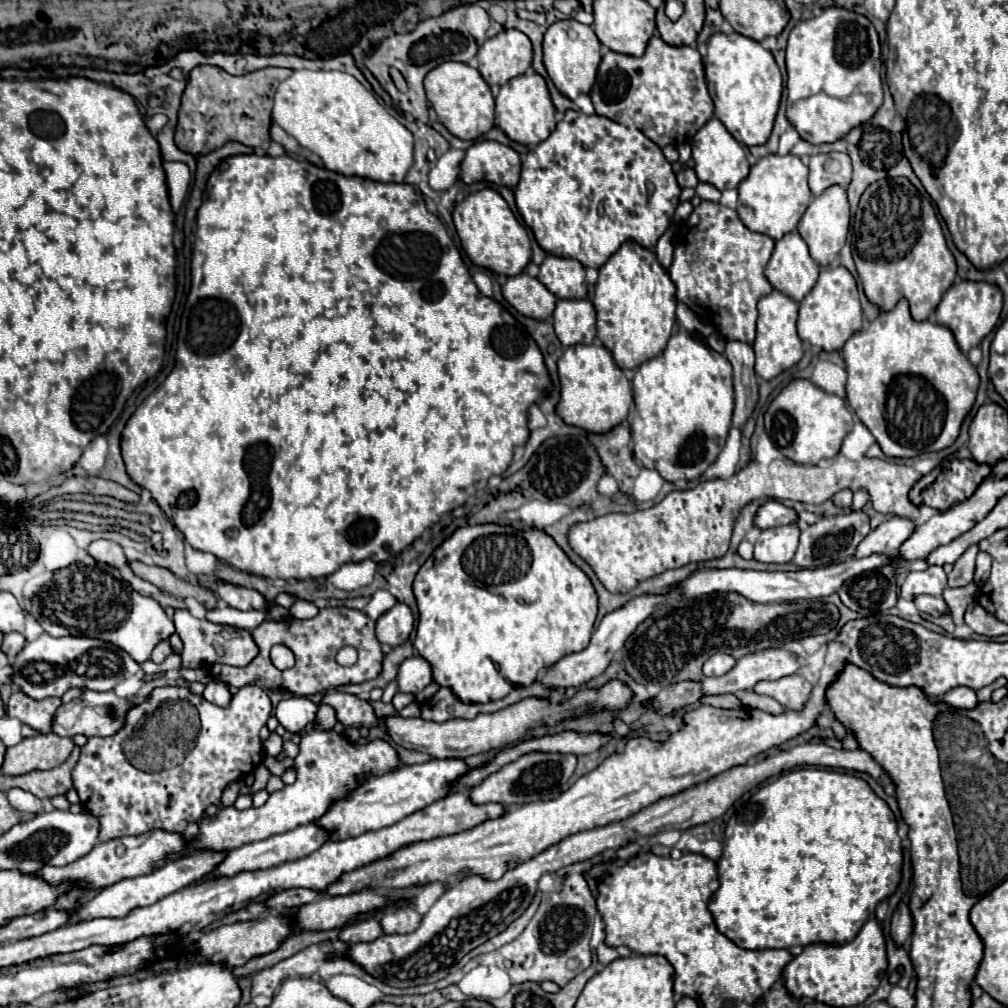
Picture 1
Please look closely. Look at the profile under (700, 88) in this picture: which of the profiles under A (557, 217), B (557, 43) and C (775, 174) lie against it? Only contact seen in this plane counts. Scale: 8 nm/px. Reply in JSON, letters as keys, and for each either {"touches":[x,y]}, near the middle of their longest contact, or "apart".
{"A":{"touches":[630,127]},"B":{"touches":[596,73]},"C":"apart"}

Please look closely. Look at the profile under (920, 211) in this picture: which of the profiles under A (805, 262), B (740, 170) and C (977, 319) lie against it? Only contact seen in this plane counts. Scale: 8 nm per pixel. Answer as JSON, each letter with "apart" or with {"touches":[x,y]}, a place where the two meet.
{"A":"apart","B":"apart","C":{"touches":[942,296]}}

